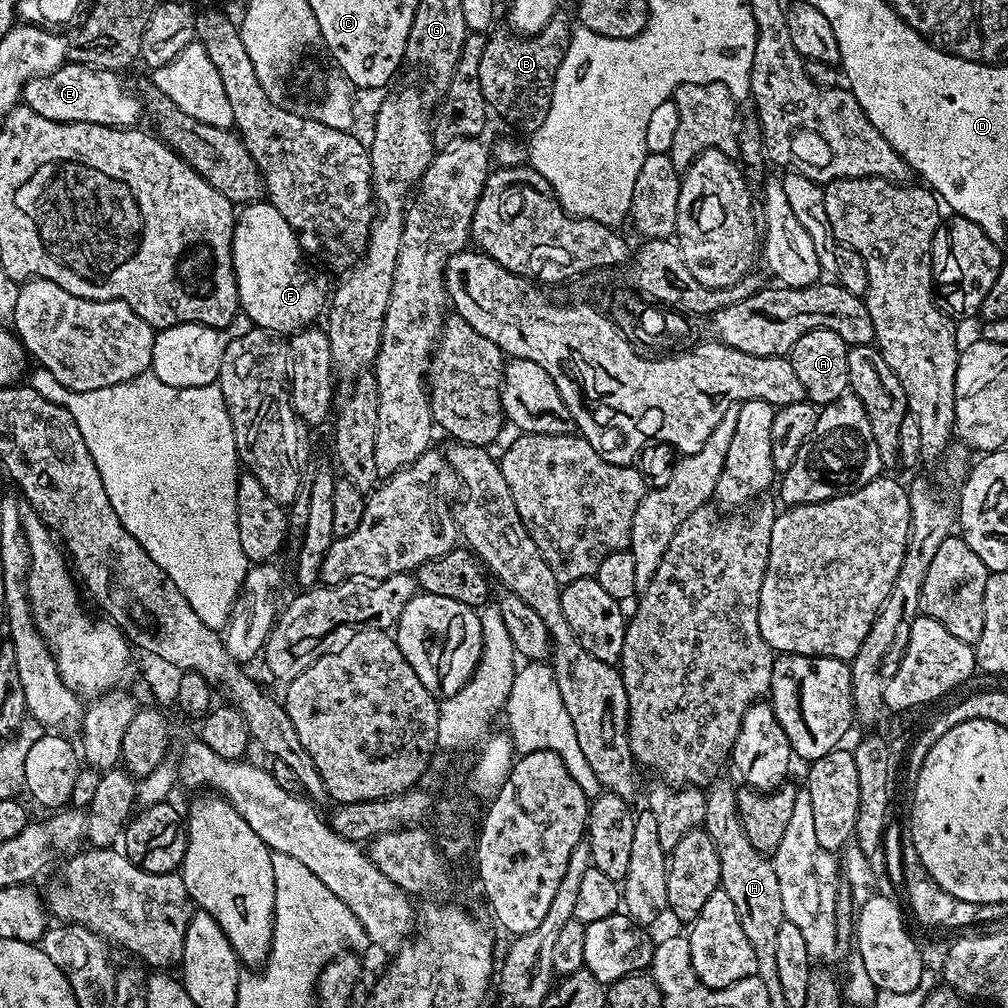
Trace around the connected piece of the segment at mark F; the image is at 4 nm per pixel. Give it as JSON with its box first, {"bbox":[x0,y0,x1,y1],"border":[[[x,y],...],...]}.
{"bbox":[232,202,326,330],"border":[[[253,202],[243,205],[236,217],[236,225],[232,231],[232,269],[236,275],[240,312],[248,315],[255,327],[265,330],[299,330],[311,325],[316,315],[323,313],[326,308],[326,292],[316,281],[316,276],[308,268],[300,268],[302,253],[300,243],[290,230],[290,222],[278,214],[274,205],[267,202]]]}

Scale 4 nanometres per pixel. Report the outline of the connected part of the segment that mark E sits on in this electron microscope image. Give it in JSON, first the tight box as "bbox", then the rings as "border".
{"bbox":[22,62,142,128],"border":[[[65,62],[60,68],[43,76],[35,76],[24,84],[22,100],[34,114],[42,114],[42,118],[50,118],[54,122],[73,124],[101,124],[111,128],[131,128],[139,125],[142,104],[124,85],[119,71],[107,71],[89,68],[86,65]]]}

